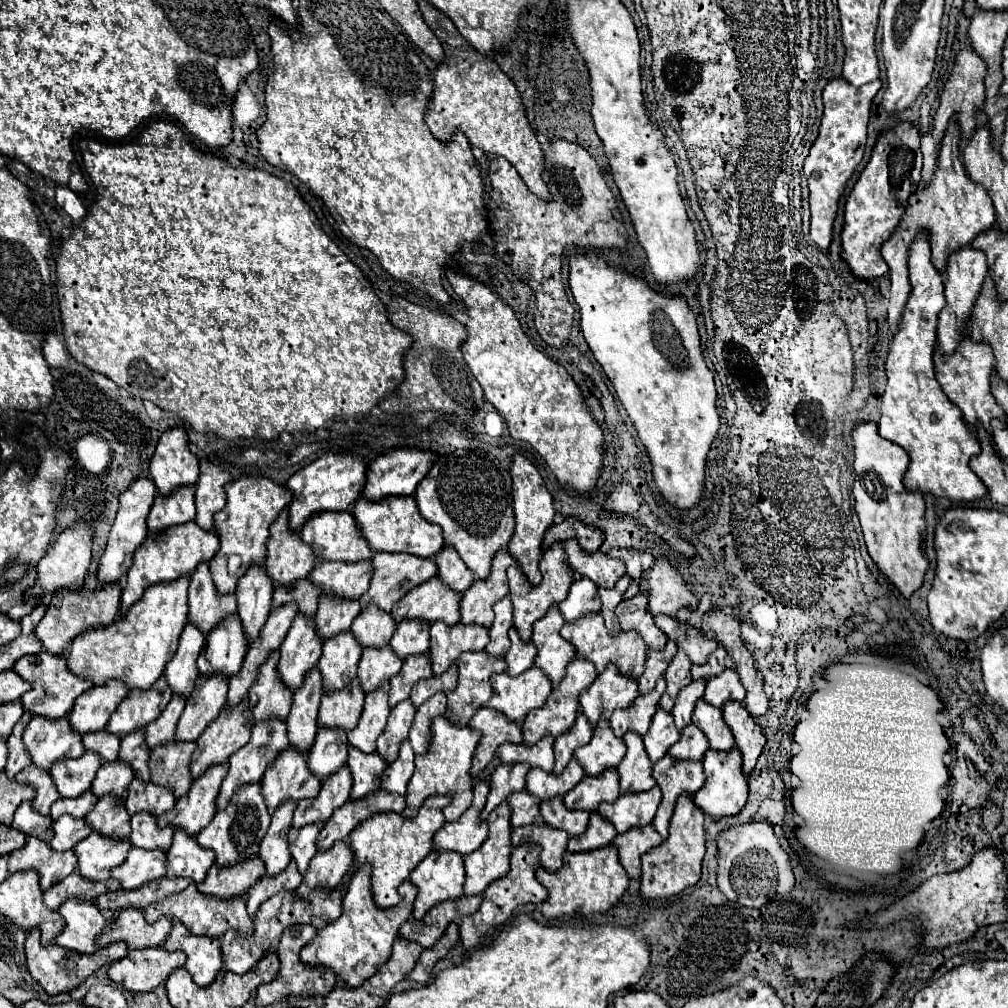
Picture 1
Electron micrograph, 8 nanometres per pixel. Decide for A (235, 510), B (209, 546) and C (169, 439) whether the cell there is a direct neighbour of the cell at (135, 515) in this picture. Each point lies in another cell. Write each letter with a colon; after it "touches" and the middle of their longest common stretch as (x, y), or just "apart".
A: apart
B: touches (132, 557)
C: touches (154, 484)

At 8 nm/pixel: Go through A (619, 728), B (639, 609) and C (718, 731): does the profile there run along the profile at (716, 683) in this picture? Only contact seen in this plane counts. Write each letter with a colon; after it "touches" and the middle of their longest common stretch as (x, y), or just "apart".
A: apart
B: apart
C: touches (711, 704)

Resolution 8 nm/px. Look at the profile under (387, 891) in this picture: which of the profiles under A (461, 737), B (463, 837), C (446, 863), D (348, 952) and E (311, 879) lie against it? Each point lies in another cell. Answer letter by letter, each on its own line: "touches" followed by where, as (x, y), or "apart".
A: touches (425, 799)
B: touches (435, 833)
C: touches (419, 863)
D: touches (371, 888)
E: touches (352, 851)

